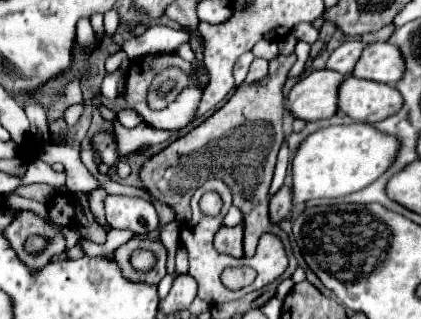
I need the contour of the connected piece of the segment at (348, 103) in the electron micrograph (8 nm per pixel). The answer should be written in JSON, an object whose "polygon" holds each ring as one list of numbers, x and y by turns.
{"polygon":[[348,77,338,91,338,107,354,121,378,123,398,113,402,95,392,85,382,85,358,77]]}

